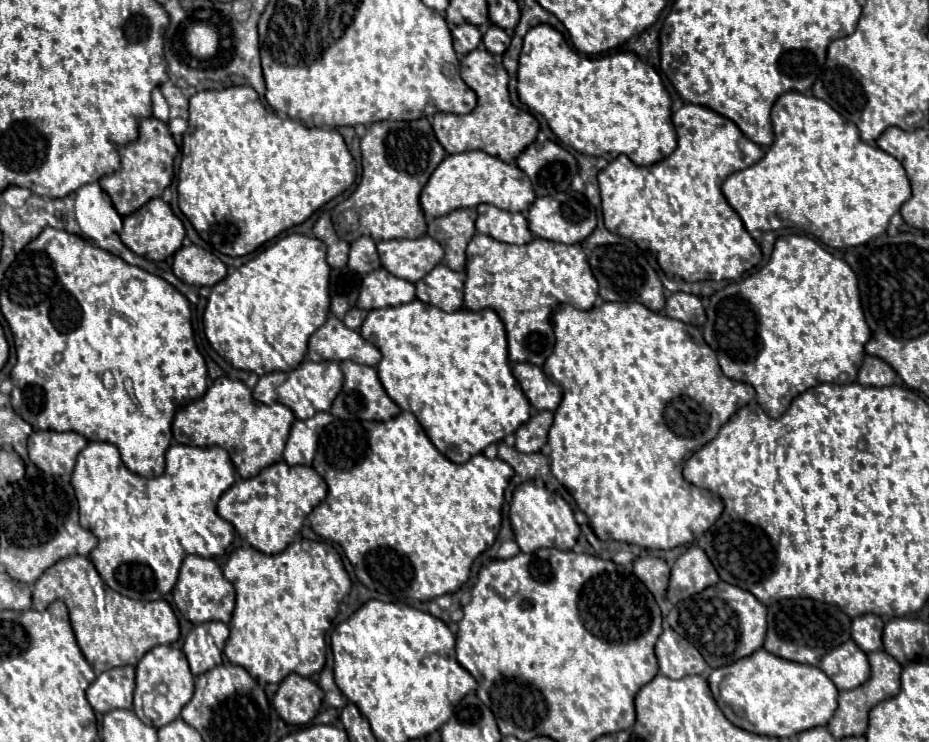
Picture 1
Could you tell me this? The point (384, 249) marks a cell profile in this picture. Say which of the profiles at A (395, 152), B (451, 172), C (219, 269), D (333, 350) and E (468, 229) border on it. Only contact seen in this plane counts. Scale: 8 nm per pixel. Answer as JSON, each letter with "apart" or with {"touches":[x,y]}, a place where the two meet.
{"A":{"touches":[402,238]},"B":"apart","C":"apart","D":"apart","E":{"touches":[439,245]}}

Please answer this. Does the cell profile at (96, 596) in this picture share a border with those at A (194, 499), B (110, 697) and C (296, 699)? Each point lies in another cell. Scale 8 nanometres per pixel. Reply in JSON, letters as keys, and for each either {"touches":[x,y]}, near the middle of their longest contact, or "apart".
{"A":{"touches":[117,591]},"B":{"touches":[116,667]},"C":"apart"}

